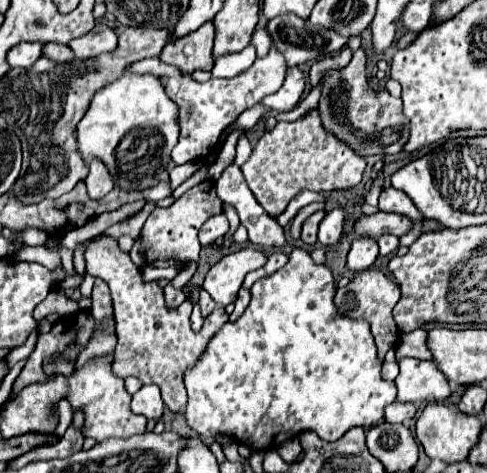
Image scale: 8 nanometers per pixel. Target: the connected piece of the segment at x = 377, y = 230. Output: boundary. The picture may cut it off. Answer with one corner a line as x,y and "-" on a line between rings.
382,211
366,217
362,215
354,225
356,235
370,235
374,239
378,239
384,233
402,237
406,229
410,229
410,221
406,221
406,217
398,217
398,213
382,213

